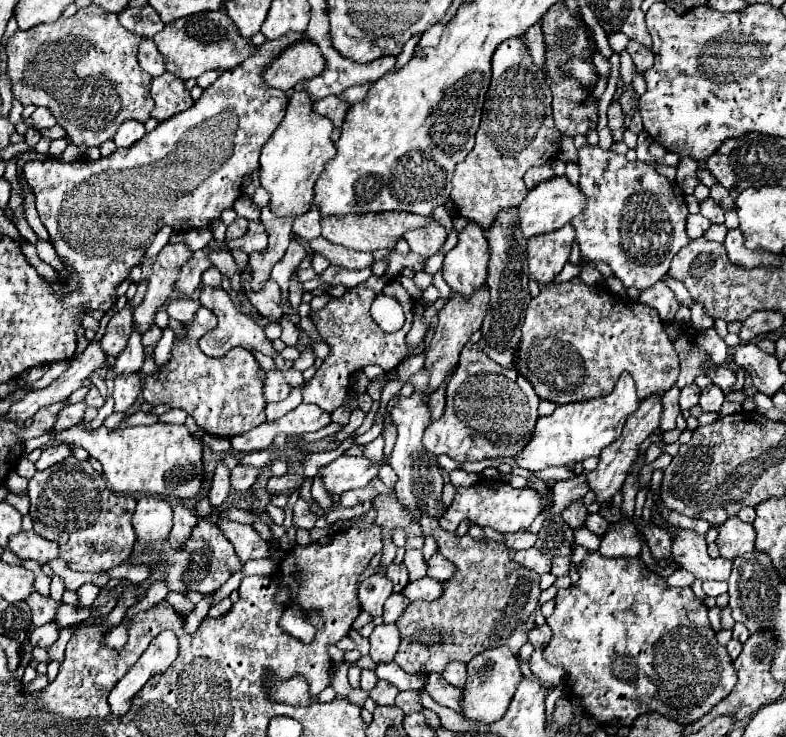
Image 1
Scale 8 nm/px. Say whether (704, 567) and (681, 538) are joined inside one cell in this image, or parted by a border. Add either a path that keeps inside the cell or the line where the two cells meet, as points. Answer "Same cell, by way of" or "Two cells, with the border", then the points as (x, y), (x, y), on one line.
Same cell, by way of (701, 568)

